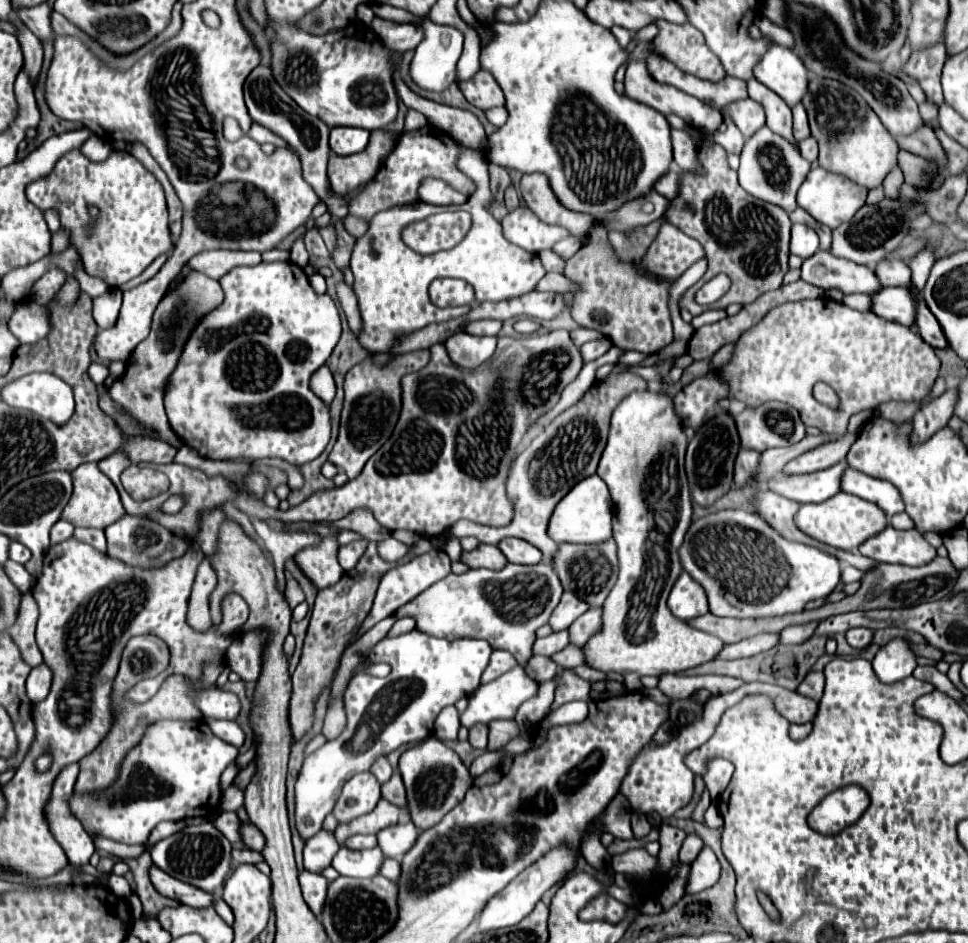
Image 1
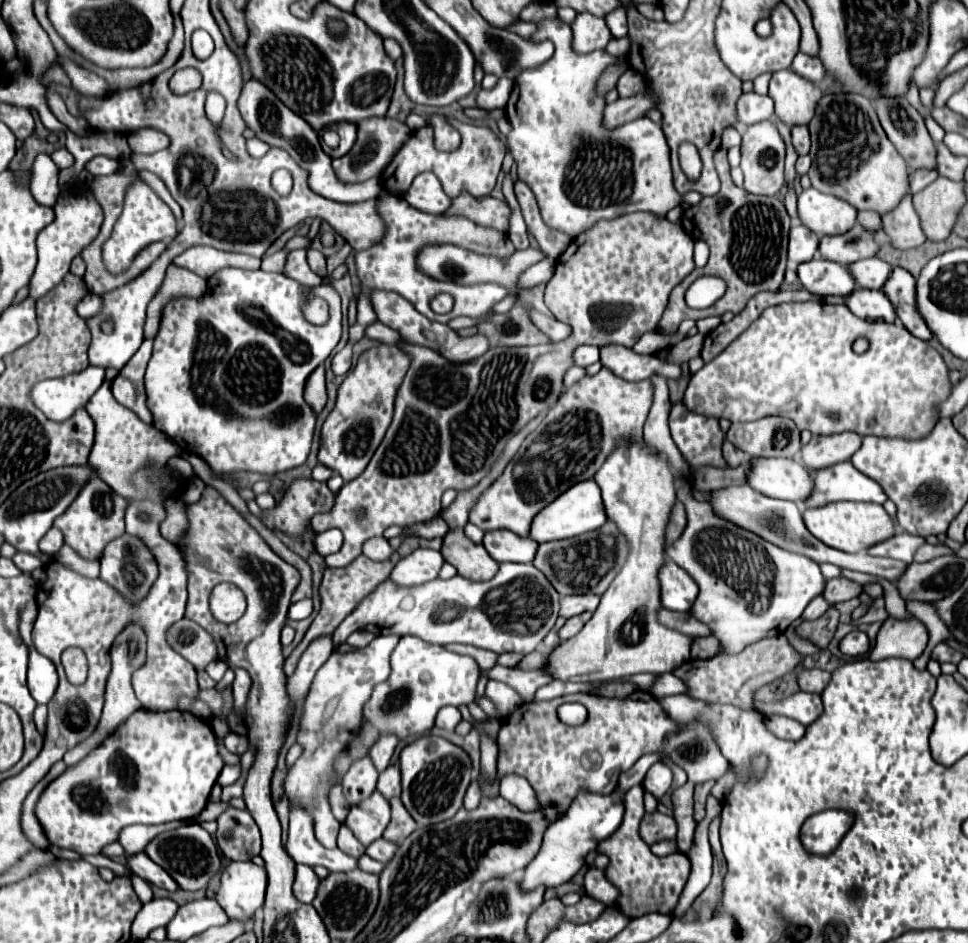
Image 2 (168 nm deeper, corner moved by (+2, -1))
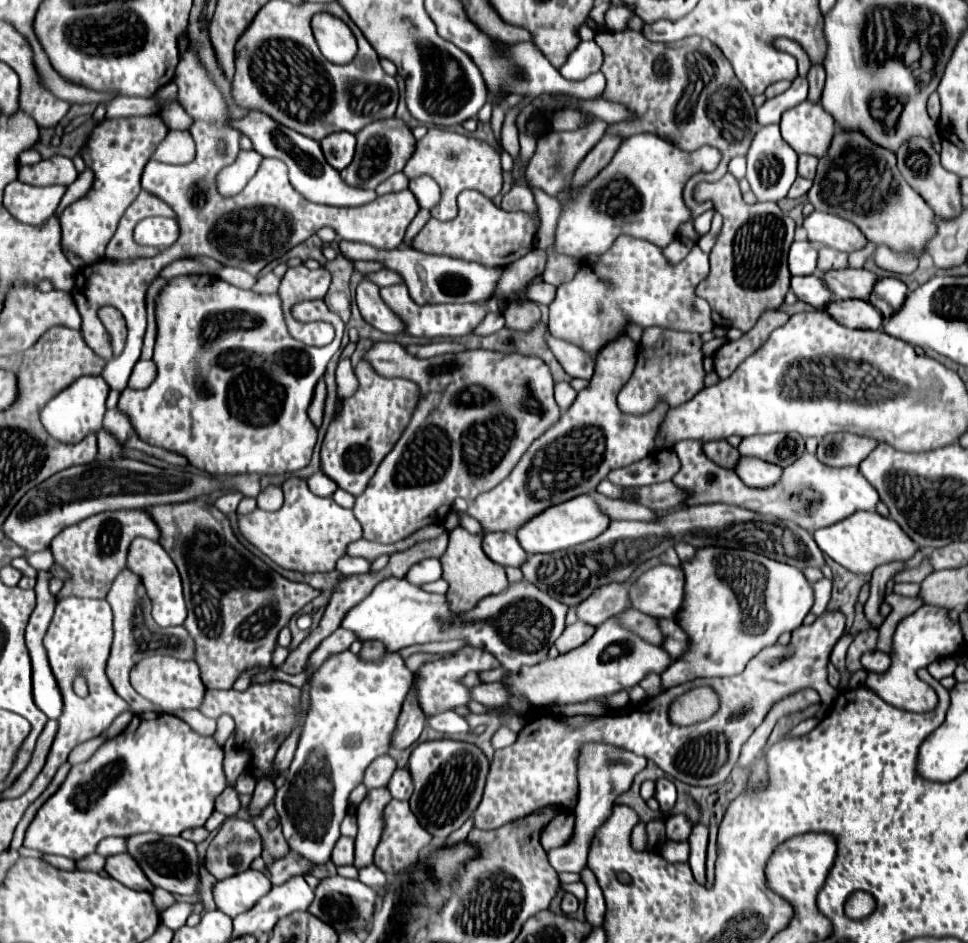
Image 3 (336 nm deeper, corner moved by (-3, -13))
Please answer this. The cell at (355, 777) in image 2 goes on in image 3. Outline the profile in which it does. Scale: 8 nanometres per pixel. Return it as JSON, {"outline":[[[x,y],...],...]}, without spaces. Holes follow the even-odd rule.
{"outline":[[[383,754],[379,756],[379,760],[373,760],[371,766],[367,768],[365,772],[365,778],[363,778],[363,784],[371,790],[371,788],[381,788],[381,786],[387,786],[391,774],[395,772],[397,764],[395,760],[389,756],[389,754]]]}

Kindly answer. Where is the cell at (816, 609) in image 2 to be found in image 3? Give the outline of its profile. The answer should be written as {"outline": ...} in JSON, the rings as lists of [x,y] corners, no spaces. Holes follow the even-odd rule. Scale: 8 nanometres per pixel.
{"outline":[[[823,578],[823,580],[817,580],[811,584],[813,586],[813,592],[815,592],[815,604],[811,608],[811,612],[815,616],[821,616],[829,604],[829,598],[831,598],[831,580],[829,578]]]}

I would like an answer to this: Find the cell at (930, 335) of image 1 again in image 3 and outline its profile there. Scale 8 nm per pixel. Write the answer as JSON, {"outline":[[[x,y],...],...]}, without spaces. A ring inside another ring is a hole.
{"outline":[[[879,278],[869,296],[869,302],[883,312],[885,318],[895,314],[907,298],[907,286],[897,278]]]}

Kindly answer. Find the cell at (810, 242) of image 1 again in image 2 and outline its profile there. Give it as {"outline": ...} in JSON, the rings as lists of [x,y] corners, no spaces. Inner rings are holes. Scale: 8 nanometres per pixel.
{"outline":[[[794,226],[790,230],[790,246],[788,246],[788,266],[794,268],[802,262],[808,262],[818,252],[820,238],[806,226]]]}

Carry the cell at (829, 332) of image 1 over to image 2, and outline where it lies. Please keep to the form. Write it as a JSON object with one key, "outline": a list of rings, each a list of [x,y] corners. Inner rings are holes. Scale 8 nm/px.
{"outline":[[[816,300],[766,308],[742,336],[692,376],[684,394],[684,404],[698,414],[728,418],[730,422],[786,416],[794,420],[800,430],[810,430],[812,434],[838,434],[850,430],[860,436],[922,438],[934,428],[936,406],[946,400],[950,388],[948,368],[942,356],[928,342],[912,336],[904,326],[866,322],[854,316],[846,306]],[[860,336],[870,340],[870,348],[864,354],[854,354],[852,342]],[[834,412],[840,414],[840,420],[830,418]]]}

